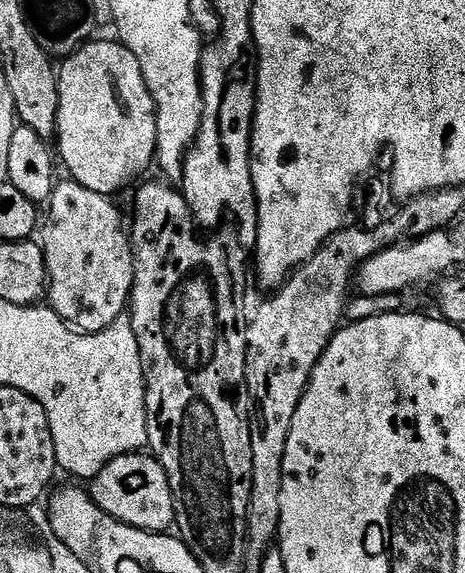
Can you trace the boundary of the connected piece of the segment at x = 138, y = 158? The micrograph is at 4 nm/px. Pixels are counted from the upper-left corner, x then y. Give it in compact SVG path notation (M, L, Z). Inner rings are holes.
M90 39L81 45L77 51L72 52L70 56L64 57L63 63L60 65L59 75L57 78L57 89L59 90L59 114L57 115L57 135L55 137L55 146L59 151L59 160L65 163L68 175L76 182L87 186L87 190L95 190L95 194L103 194L104 196L116 197L116 192L121 192L128 186L132 180L140 181L145 171L155 164L157 154L157 106L151 96L151 90L147 86L147 82L143 78L143 70L139 66L139 58L135 58L135 54L131 54L131 50L124 44L113 40L97 40Z

